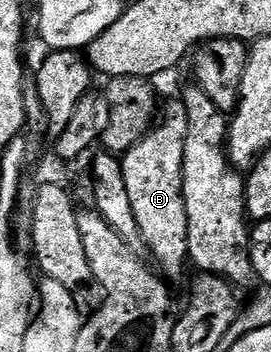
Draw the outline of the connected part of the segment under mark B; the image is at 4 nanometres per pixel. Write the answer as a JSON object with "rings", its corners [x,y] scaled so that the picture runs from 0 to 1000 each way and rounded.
{"rings":[[[661,287],[635,290],[605,338],[520,386],[450,443],[450,500],[465,511],[465,557],[480,557],[480,591],[494,591],[494,625],[509,625],[517,676],[535,685],[576,730],[572,753],[624,804],[646,807],[679,790],[679,764],[697,764],[694,651],[686,648],[686,568],[672,557],[672,489],[679,486],[679,423],[694,332]]]}

